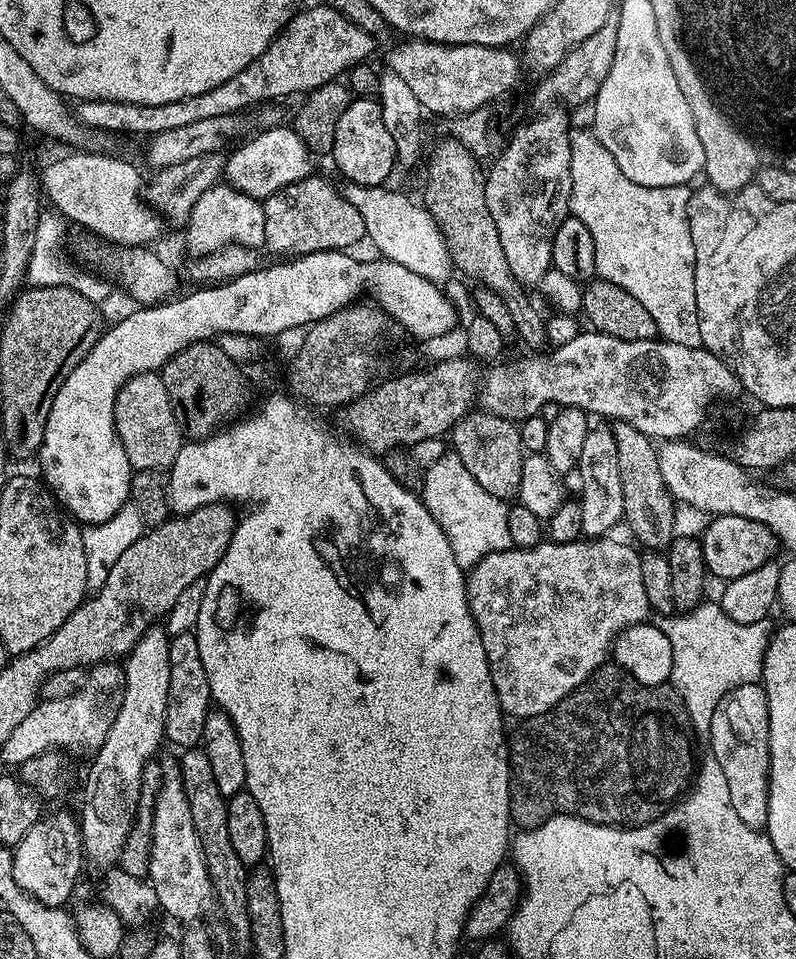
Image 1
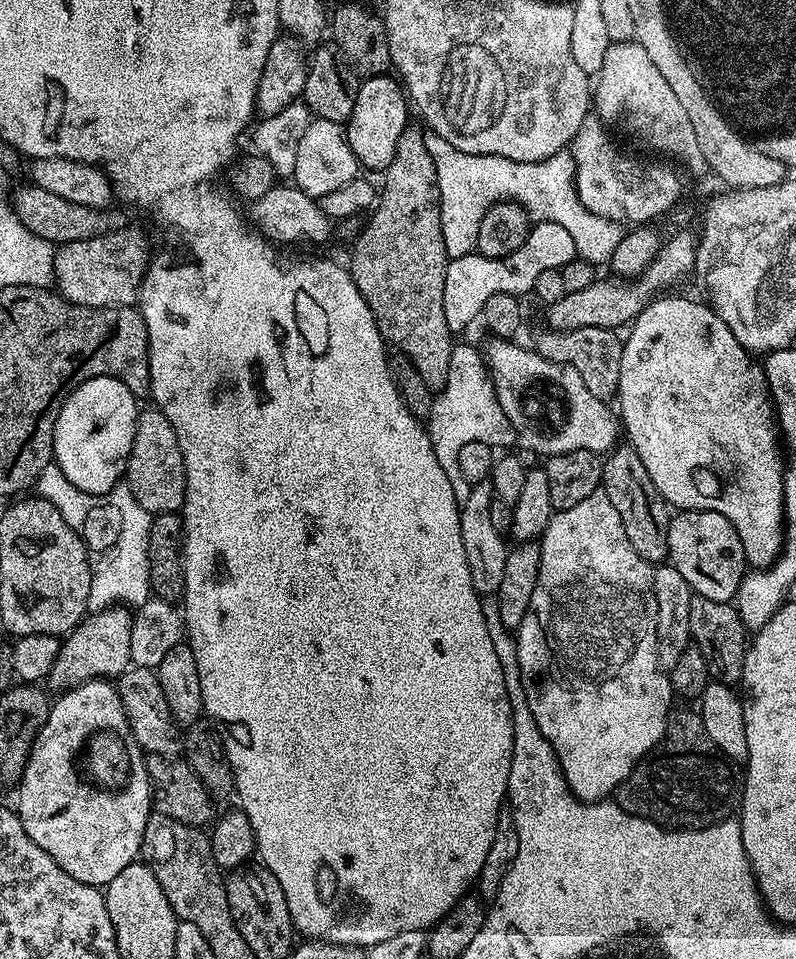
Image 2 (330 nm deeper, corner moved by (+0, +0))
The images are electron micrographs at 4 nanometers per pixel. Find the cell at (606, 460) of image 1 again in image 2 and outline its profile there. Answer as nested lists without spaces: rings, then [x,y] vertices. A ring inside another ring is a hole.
[[[602,490],[590,494],[590,498],[582,498],[582,502],[578,502],[578,506],[570,506],[570,510],[556,512],[538,543],[540,545],[538,582],[534,586],[534,594],[530,594],[530,606],[526,610],[526,618],[522,618],[514,636],[520,663],[520,677],[522,686],[526,690],[526,702],[530,706],[530,714],[534,714],[534,722],[538,722],[538,730],[542,730],[546,742],[550,742],[558,758],[564,780],[572,795],[577,800],[585,802],[604,802],[631,777],[636,765],[663,741],[664,733],[668,730],[668,718],[674,708],[672,705],[674,693],[669,673],[659,664],[660,642],[656,633],[659,602],[653,599],[652,592],[654,568],[641,558],[638,550],[634,550],[634,546],[630,546],[630,538],[624,536],[622,518],[614,502],[610,502],[610,498],[606,498]]]

